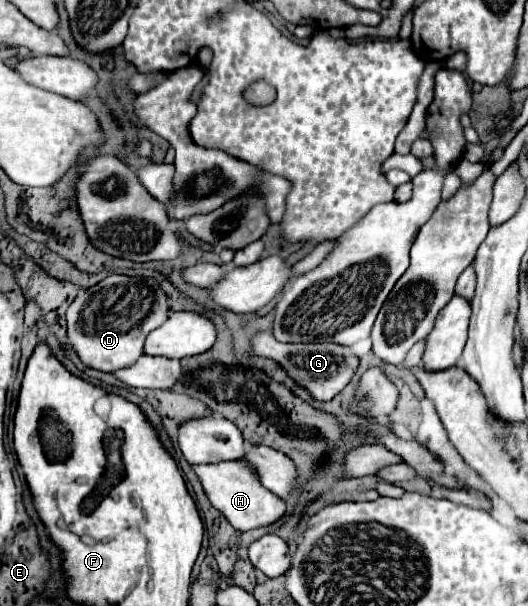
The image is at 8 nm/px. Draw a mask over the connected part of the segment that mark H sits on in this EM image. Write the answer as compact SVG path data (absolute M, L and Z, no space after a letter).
M222 461L212 465L204 463L204 465L192 465L192 469L198 475L212 507L218 509L228 519L228 523L238 531L250 531L272 525L286 511L286 503L260 485L254 469L246 461Z

